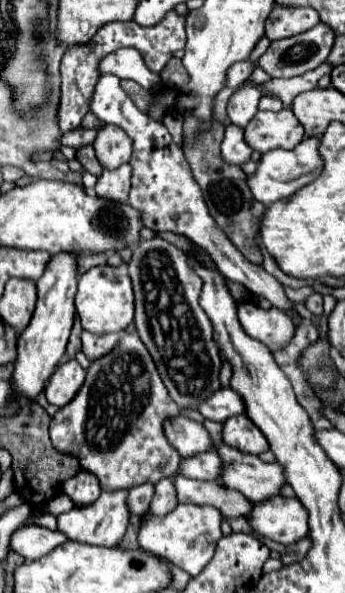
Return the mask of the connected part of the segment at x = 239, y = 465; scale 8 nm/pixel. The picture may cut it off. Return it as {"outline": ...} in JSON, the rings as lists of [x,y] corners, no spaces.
{"outline":[[[225,443],[219,445],[217,451],[225,461],[225,471],[221,477],[223,485],[243,493],[253,503],[281,495],[281,489],[287,485],[279,463],[263,463],[259,457],[241,453]]]}

